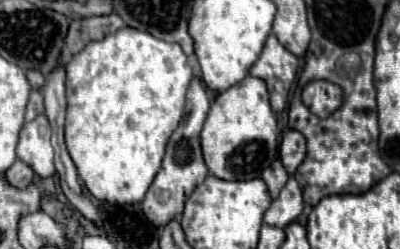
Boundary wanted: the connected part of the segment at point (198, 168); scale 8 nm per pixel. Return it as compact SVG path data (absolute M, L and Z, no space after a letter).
M195 76L191 80L189 90L187 90L185 114L183 114L177 130L173 132L173 136L167 142L167 154L163 158L163 166L157 172L151 188L147 190L147 194L143 198L143 204L141 204L145 216L149 218L149 222L153 222L157 226L167 224L177 214L181 214L183 206L185 206L185 200L191 196L195 186L199 186L199 182L203 182L209 176L209 170L203 162L201 144L199 144L199 132L203 128L207 112L209 112L209 98L207 98L207 92L205 92L205 86L203 86L201 78Z

